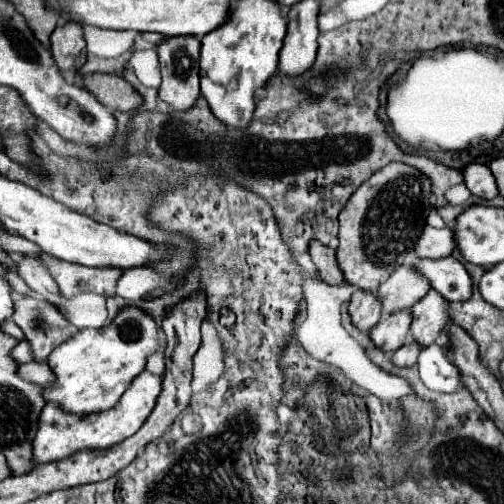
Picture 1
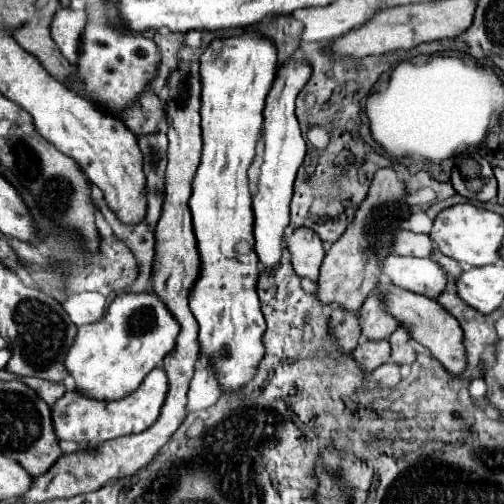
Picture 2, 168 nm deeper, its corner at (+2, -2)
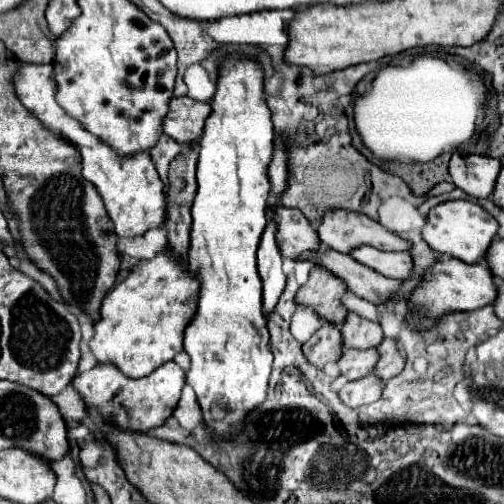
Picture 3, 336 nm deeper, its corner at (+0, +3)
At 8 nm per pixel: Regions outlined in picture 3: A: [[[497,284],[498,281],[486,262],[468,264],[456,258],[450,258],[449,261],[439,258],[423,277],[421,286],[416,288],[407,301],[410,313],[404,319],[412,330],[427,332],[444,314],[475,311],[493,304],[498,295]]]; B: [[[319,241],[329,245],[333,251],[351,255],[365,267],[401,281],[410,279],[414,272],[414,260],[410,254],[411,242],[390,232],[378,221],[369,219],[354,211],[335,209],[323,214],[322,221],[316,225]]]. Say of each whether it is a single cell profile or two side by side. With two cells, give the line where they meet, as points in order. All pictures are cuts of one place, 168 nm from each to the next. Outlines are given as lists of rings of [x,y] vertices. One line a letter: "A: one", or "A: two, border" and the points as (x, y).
A: one
B: two, border (408, 252), (382, 250), (368, 244), (362, 244), (351, 254)

